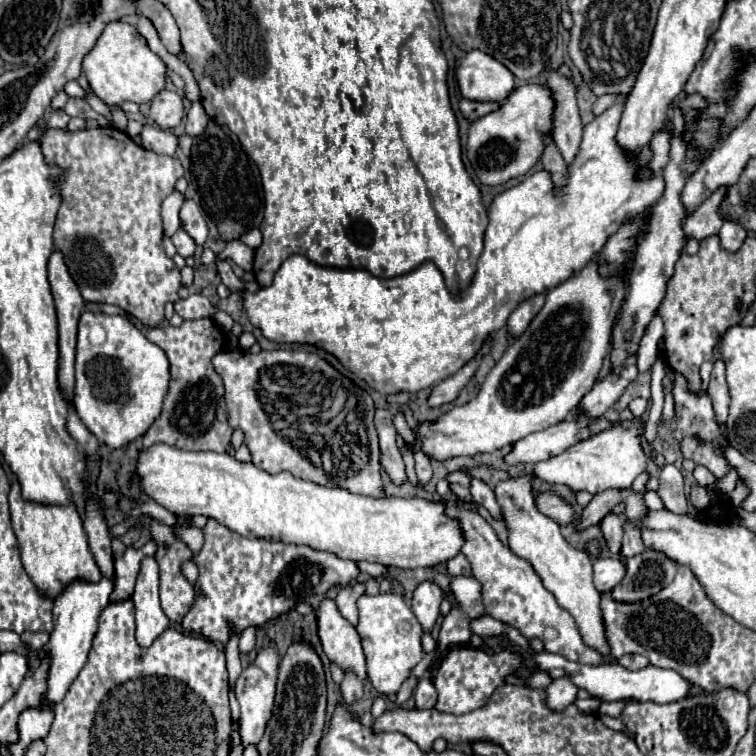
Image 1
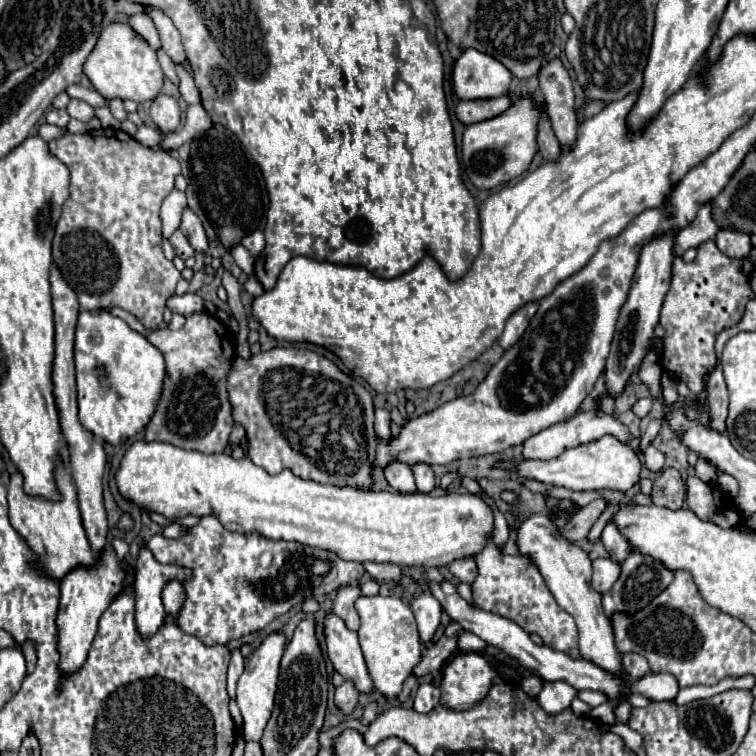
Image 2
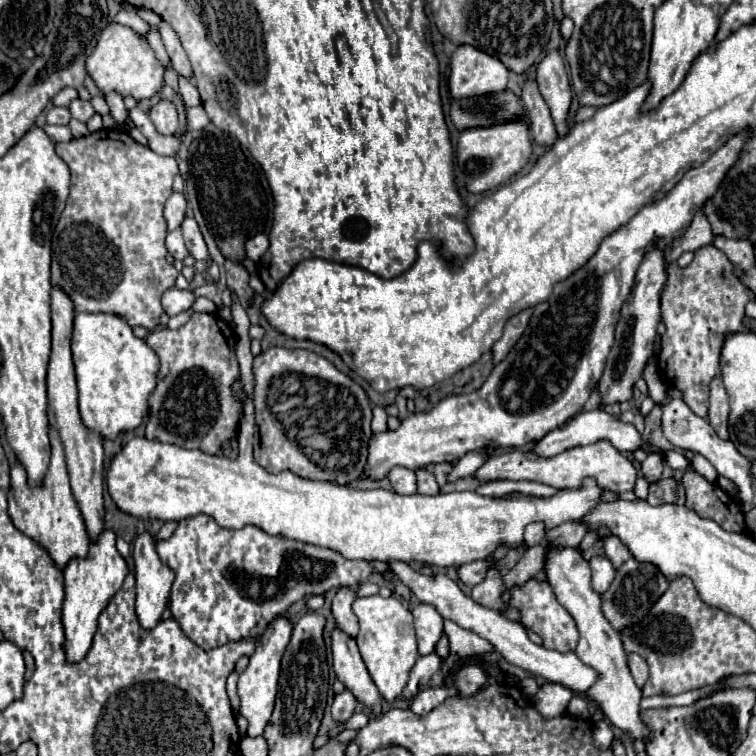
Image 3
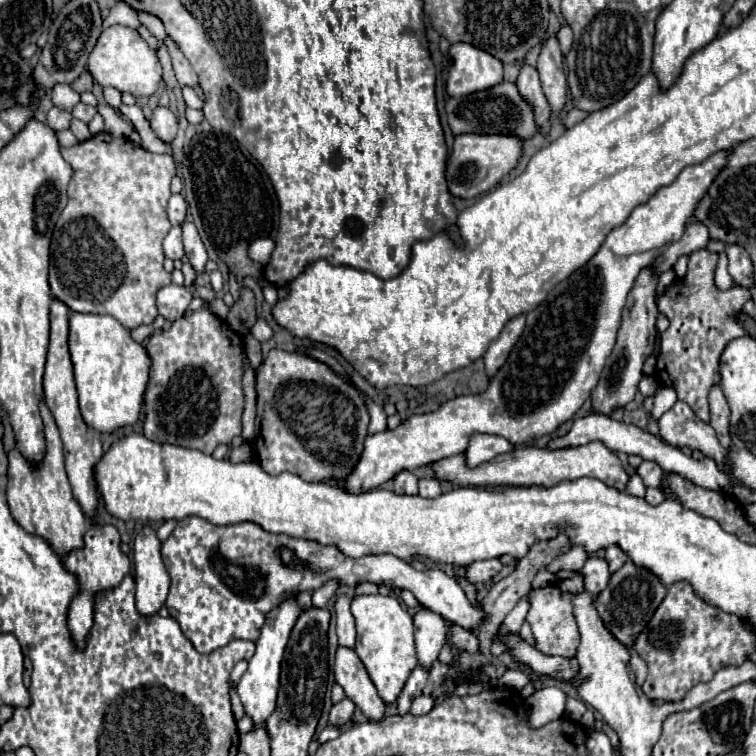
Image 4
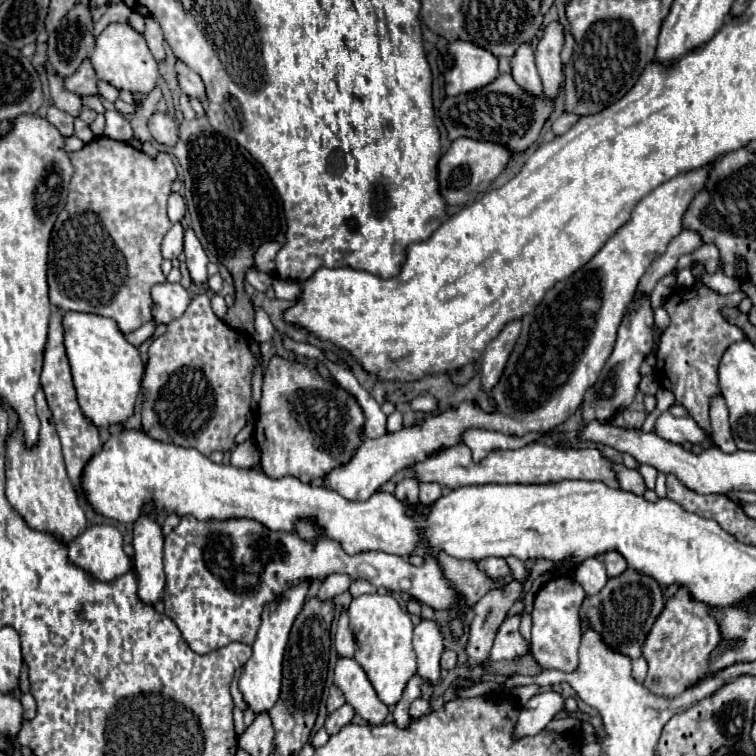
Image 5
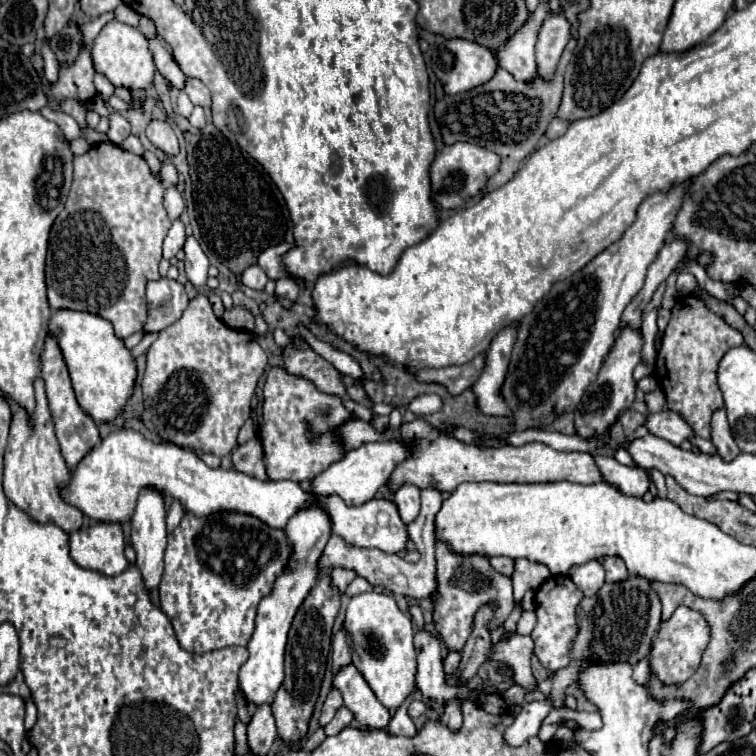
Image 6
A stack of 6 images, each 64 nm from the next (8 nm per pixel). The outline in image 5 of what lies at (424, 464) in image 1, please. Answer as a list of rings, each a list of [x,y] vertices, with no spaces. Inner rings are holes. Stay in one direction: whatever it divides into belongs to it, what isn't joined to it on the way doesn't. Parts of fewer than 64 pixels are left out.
[[[420,484],[420,504],[424,506],[424,512],[442,496],[440,484]]]

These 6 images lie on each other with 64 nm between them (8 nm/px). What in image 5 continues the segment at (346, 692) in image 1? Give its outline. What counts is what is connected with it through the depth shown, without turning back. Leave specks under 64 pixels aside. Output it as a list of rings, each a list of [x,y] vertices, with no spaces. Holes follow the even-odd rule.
[[[344,704],[344,706],[340,706],[338,710],[334,710],[334,712],[328,716],[324,728],[326,728],[328,734],[336,734],[336,732],[340,732],[342,726],[350,724],[352,718],[354,718],[354,708],[352,708],[350,704]]]

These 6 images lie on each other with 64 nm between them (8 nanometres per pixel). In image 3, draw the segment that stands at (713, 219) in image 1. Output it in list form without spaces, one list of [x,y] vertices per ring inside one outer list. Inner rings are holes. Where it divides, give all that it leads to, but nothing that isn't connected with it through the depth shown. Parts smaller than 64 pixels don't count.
[[[698,212],[694,216],[692,224],[688,226],[688,230],[684,232],[684,236],[680,236],[678,240],[674,240],[668,246],[664,258],[666,258],[666,262],[674,262],[680,258],[682,252],[696,252],[698,248],[708,246],[712,242],[712,238],[714,238],[714,234],[712,234],[712,228],[710,228],[706,216],[702,212]]]

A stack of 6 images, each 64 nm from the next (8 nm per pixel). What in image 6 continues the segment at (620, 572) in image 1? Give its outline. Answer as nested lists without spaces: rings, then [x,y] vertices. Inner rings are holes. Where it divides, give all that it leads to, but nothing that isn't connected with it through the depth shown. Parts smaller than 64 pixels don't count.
[[[590,560],[576,568],[570,568],[568,576],[582,590],[584,596],[594,596],[604,586],[604,568],[598,560]]]

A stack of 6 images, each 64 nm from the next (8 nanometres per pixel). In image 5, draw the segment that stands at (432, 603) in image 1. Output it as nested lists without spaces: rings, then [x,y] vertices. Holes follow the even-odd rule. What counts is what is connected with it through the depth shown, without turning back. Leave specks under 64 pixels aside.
[[[420,620],[414,628],[414,652],[418,656],[418,676],[422,682],[436,686],[440,682],[440,656],[444,650],[444,636],[436,622]]]

